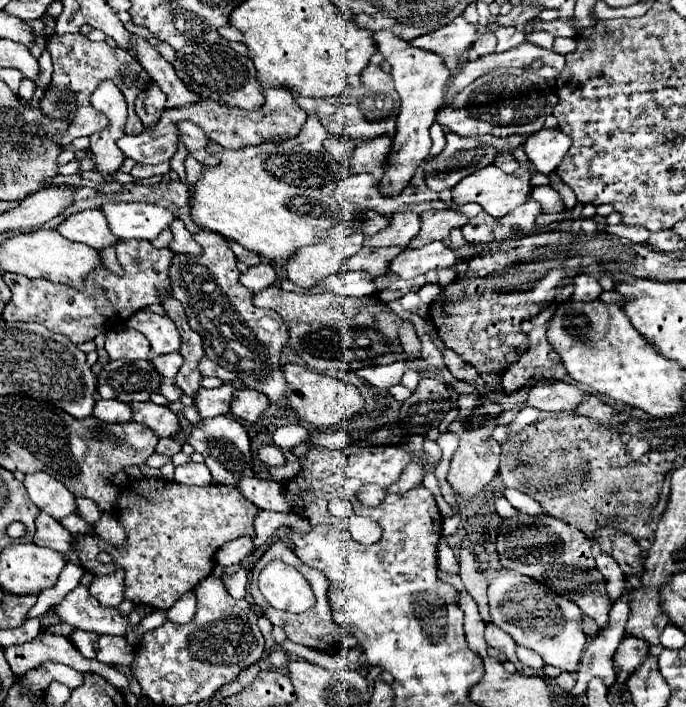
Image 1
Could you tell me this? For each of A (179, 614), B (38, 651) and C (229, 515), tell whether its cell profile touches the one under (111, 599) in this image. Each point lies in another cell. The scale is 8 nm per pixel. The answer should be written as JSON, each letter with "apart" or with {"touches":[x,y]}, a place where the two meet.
{"A":"apart","B":"apart","C":{"touches":[123,584]}}

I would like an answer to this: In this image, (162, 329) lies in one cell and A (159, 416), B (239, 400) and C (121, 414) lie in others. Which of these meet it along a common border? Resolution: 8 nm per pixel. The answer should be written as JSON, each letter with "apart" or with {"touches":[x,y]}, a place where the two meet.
{"A":"apart","B":"apart","C":"apart"}

